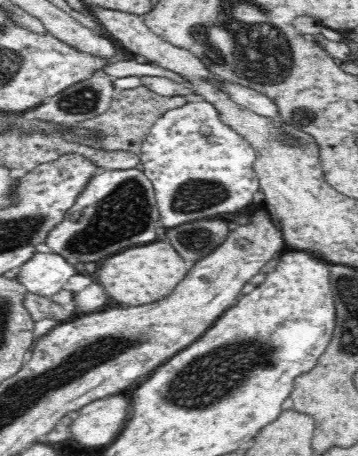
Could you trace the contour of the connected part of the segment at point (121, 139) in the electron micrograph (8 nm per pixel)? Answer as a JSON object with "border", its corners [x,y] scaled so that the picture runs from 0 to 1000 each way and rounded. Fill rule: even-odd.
{"border":[[[405,186],[352,200],[321,195],[304,237],[293,246],[254,257],[249,263],[204,272],[212,281],[240,281],[240,285],[257,285],[257,289],[268,285],[274,298],[279,298],[274,307],[187,287],[165,296],[193,311],[215,311],[251,322],[265,320],[304,333],[338,329],[388,340],[397,305],[413,296],[422,274],[447,254],[455,254],[455,248],[483,237],[500,237],[500,232],[511,232],[517,226],[522,226],[522,219],[514,211],[450,211],[422,200]]]}

